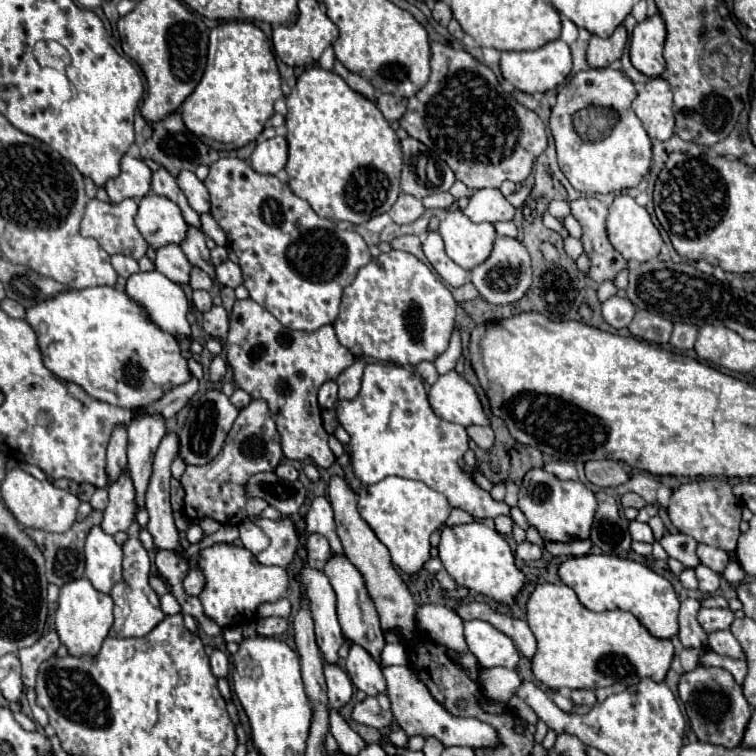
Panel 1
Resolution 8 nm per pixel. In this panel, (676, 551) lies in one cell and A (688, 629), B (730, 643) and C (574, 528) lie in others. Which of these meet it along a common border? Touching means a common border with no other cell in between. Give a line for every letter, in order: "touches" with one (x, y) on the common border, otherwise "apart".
A: apart
B: apart
C: apart

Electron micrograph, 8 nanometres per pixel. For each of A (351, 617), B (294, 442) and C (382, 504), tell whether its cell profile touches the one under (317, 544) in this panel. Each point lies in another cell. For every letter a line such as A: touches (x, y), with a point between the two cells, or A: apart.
A: touches (328, 561)
B: apart
C: apart

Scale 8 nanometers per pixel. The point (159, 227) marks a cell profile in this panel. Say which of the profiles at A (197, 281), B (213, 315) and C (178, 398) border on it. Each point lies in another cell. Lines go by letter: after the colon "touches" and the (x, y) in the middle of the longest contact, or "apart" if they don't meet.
A: apart
B: apart
C: apart

